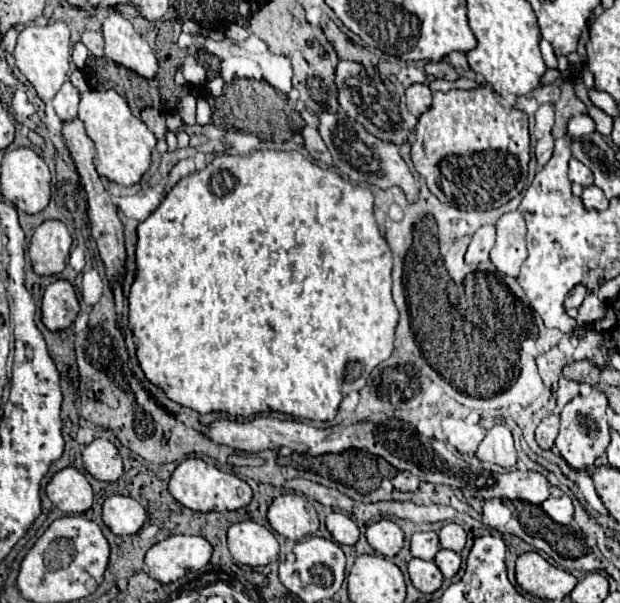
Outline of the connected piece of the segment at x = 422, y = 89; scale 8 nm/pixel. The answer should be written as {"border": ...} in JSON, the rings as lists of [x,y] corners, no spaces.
{"border":[[[411,84],[407,88],[405,100],[407,100],[409,112],[419,118],[431,106],[431,90],[429,90],[427,84]]]}

